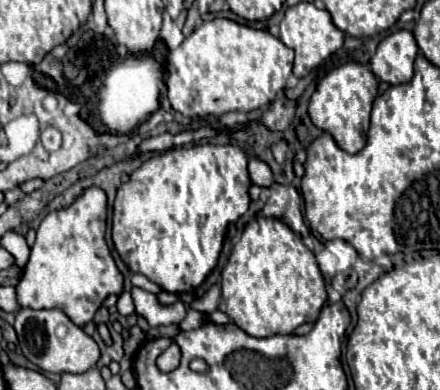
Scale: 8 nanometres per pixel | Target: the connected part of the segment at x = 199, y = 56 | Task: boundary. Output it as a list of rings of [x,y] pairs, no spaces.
[[[212,19],[204,21],[184,43],[169,52],[165,60],[166,87],[172,107],[187,117],[204,117],[204,115],[222,115],[226,111],[254,111],[262,105],[274,101],[274,97],[284,89],[286,77],[292,71],[294,51],[286,47],[280,39],[272,37],[268,31],[258,31],[230,19]]]

